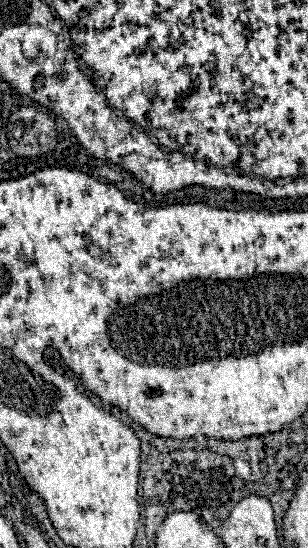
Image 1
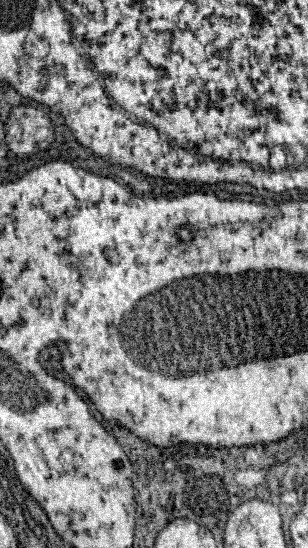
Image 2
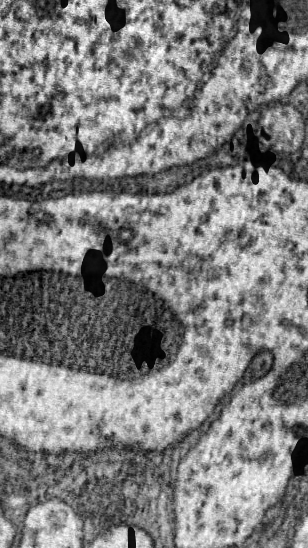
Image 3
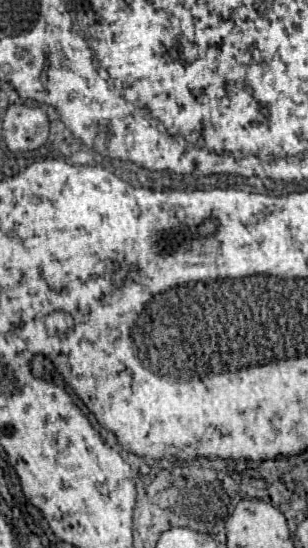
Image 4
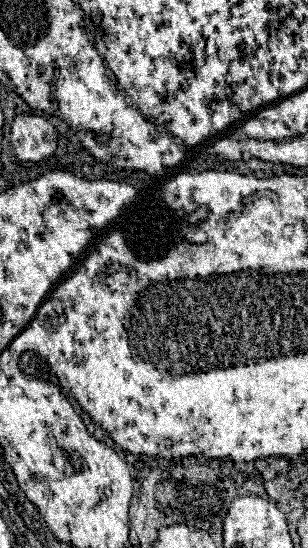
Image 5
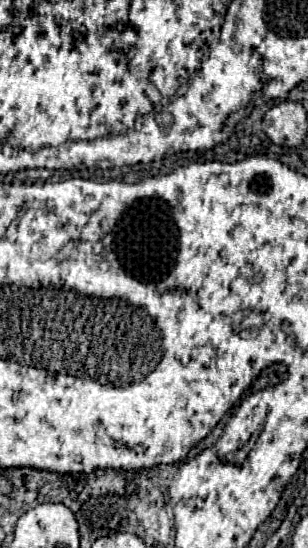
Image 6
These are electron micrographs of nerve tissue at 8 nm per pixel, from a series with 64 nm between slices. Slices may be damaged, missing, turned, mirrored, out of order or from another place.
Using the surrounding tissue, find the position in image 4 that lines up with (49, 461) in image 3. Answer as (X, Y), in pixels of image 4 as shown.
(258, 461)

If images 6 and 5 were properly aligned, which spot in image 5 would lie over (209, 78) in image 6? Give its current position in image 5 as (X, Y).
(108, 90)

